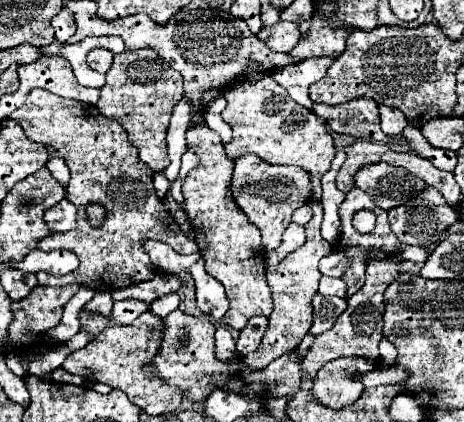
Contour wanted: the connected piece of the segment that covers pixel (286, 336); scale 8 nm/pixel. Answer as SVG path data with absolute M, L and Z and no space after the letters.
M314 202L314 216L312 220L304 226L306 228L306 244L300 246L296 252L292 252L288 258L284 258L278 266L266 270L266 282L272 290L272 300L274 300L274 312L268 316L270 324L268 330L258 346L256 352L246 354L244 362L248 368L260 370L268 366L272 360L292 352L298 348L302 338L308 334L312 326L312 298L318 294L318 282L322 278L320 272L320 260L330 254L332 244L326 242L320 236L320 224L322 224L322 204Z

